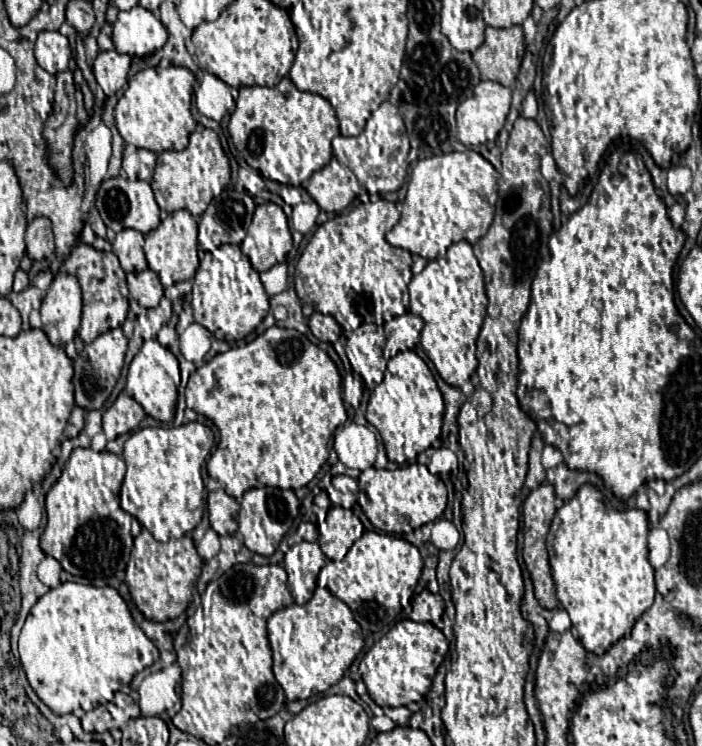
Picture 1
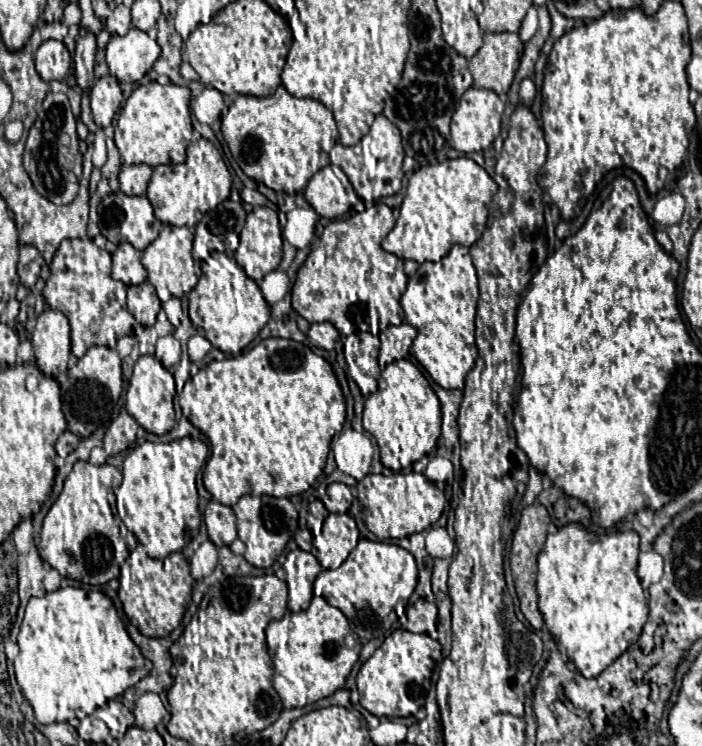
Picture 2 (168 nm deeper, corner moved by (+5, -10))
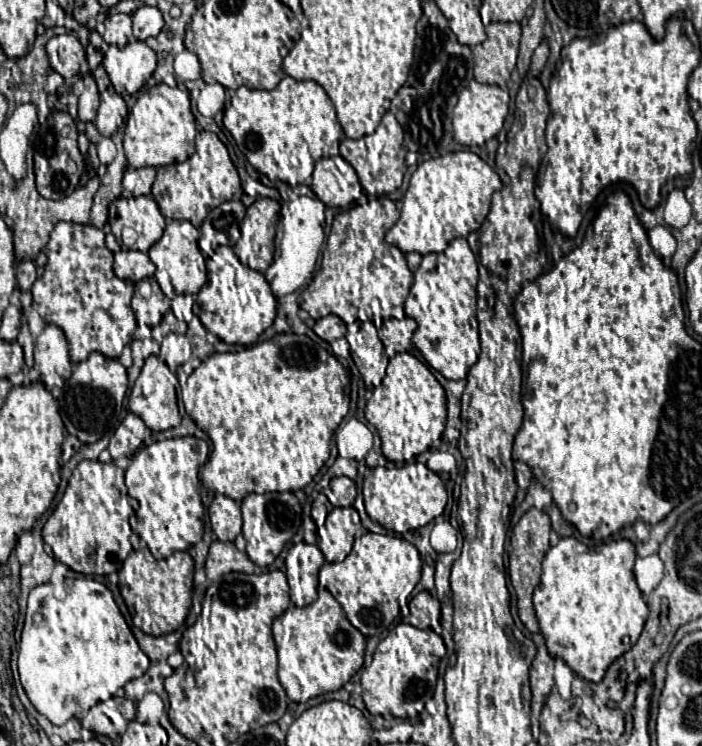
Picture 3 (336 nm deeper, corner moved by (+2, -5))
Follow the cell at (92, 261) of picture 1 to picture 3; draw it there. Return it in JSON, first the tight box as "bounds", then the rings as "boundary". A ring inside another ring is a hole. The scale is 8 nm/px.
{"bounds":[31,221,137,363],"boundary":[[[59,221],[49,235],[45,255],[45,273],[31,289],[33,309],[47,325],[63,329],[73,363],[87,359],[91,351],[119,359],[123,347],[133,341],[137,327],[135,313],[131,311],[135,287],[113,273],[113,253],[105,247],[105,233],[89,223]]]}

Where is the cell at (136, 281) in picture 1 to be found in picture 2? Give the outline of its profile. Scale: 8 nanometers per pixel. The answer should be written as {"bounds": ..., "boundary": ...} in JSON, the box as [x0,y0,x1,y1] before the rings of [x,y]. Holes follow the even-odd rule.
{"bounds":[128,280,160,326],"boundary":[[[148,280],[128,288],[128,310],[144,326],[152,326],[156,322],[156,314],[160,312],[160,300]]]}

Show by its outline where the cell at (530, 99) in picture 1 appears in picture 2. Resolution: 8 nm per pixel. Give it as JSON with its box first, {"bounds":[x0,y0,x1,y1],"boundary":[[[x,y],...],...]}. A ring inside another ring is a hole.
{"bounds":[520,78,536,108],"boundary":[[[532,78],[522,80],[522,84],[520,84],[520,102],[522,102],[522,106],[524,106],[524,108],[528,108],[528,106],[532,104],[534,94],[536,94],[536,88],[534,88]]]}

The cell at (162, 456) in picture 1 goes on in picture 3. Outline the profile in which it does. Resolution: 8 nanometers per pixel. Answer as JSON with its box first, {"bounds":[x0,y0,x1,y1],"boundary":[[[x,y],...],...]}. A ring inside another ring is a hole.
{"bounds":[125,437,209,559],"boundary":[[[177,437],[157,441],[135,453],[129,469],[125,471],[125,485],[129,495],[139,501],[139,509],[131,519],[131,529],[145,541],[155,559],[165,559],[175,551],[187,551],[203,537],[203,505],[199,495],[199,467],[207,461],[209,447],[197,437]]]}

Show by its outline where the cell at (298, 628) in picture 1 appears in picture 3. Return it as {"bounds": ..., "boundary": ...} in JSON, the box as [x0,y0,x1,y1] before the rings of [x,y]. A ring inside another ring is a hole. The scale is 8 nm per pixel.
{"bounds":[273,589,365,703],"boundary":[[[319,589],[319,597],[311,605],[289,605],[289,609],[275,619],[273,637],[279,657],[279,681],[291,701],[305,703],[311,697],[337,691],[363,665],[365,637],[349,623],[327,589]]]}

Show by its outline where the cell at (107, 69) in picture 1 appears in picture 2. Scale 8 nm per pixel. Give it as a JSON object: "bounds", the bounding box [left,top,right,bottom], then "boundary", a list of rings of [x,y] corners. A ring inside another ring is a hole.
{"bounds":[90,74,122,128],"boundary":[[[112,74],[96,78],[90,90],[90,100],[92,100],[92,114],[96,124],[102,128],[108,126],[122,102],[122,90],[118,80]]]}

